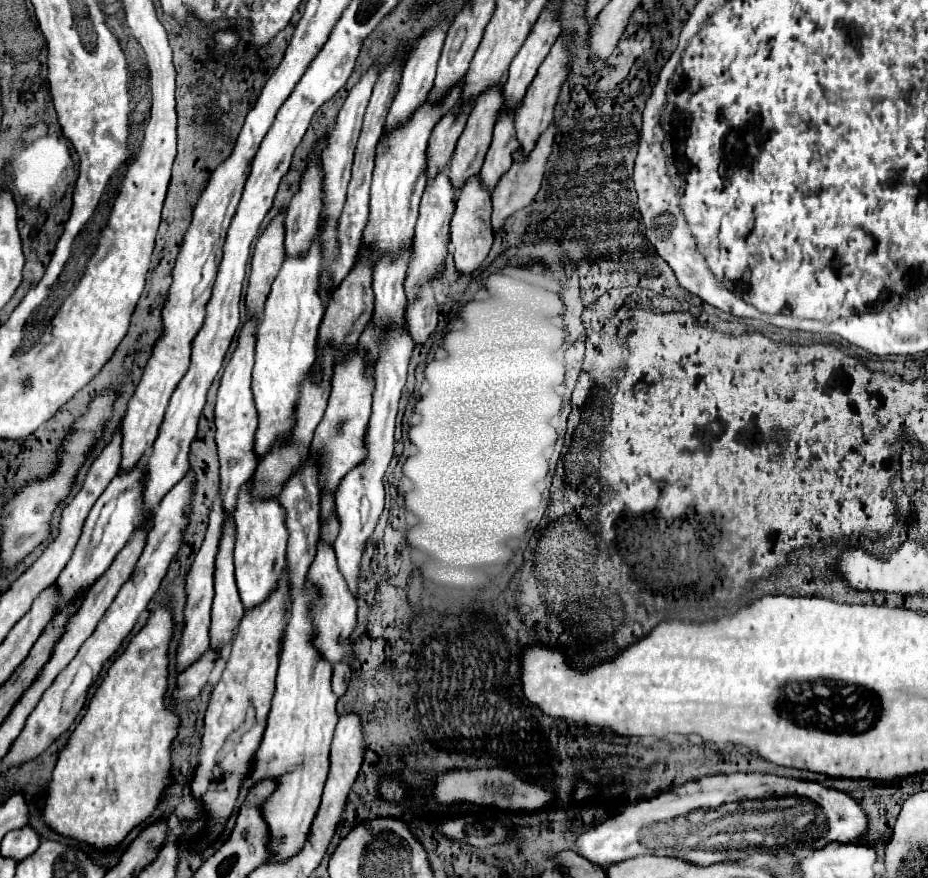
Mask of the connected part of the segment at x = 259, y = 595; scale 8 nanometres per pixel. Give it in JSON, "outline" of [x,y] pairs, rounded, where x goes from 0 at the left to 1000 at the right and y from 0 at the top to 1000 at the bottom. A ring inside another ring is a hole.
{"outline":[[[269,548],[261,552],[256,564],[256,577],[252,584],[254,666],[259,673],[263,694],[278,691],[278,687],[284,687],[295,675],[295,669],[300,669],[300,659],[304,659],[304,650],[308,644],[308,616],[310,616],[310,605],[306,600],[306,582],[300,575],[300,571],[297,568],[272,571],[267,555],[269,555]]]}

